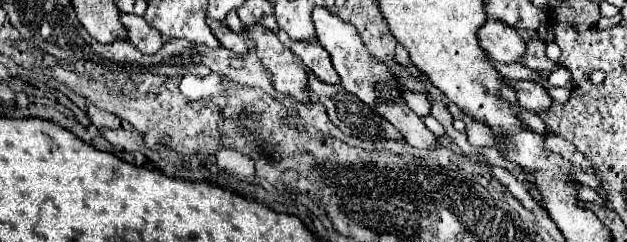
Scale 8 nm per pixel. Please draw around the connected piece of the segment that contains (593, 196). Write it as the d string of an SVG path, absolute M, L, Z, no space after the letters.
M575 186L577 188L577 194L579 194L579 198L581 200L585 200L585 202L597 202L597 206L609 206L609 202L597 192L597 190L593 190L593 188L589 188L589 186Z

